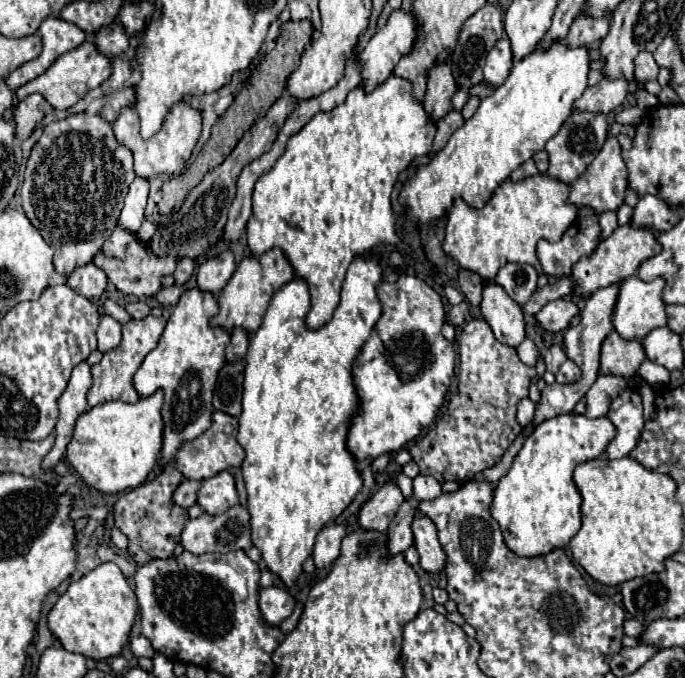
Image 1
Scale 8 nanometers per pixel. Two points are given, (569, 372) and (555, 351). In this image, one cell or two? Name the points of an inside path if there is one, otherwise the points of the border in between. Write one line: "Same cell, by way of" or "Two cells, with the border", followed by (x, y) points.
Two cells, with the border (555, 376), (556, 373), (558, 373), (558, 371), (560, 370), (562, 363), (565, 363), (568, 359)

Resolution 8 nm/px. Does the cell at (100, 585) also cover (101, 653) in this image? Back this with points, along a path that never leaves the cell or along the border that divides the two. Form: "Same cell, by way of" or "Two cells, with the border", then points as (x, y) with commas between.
Same cell, by way of (119, 634)

